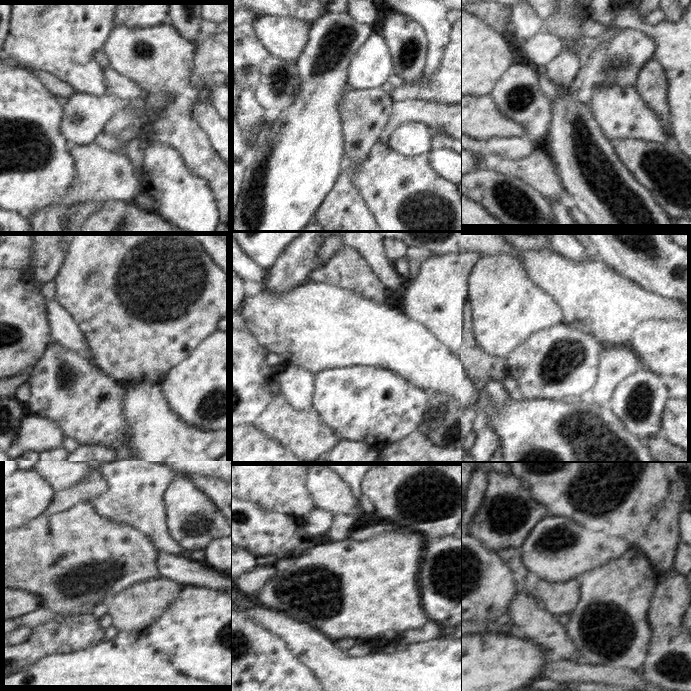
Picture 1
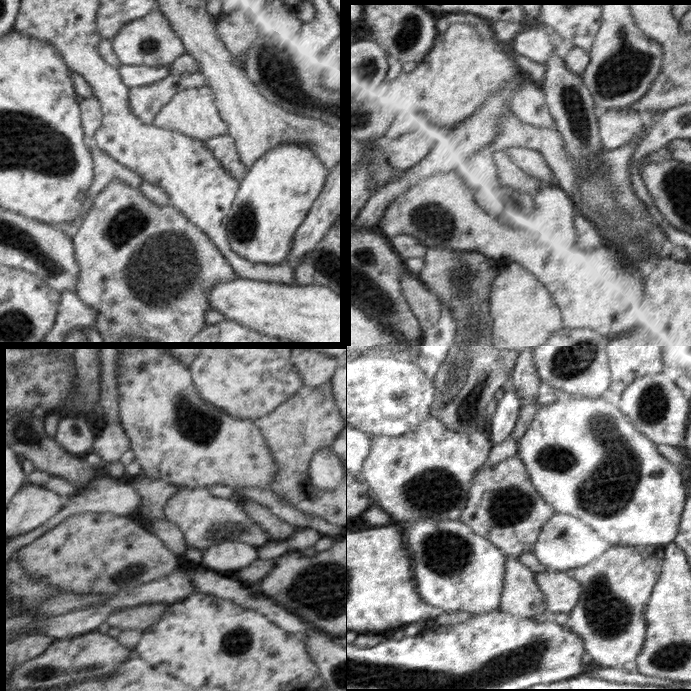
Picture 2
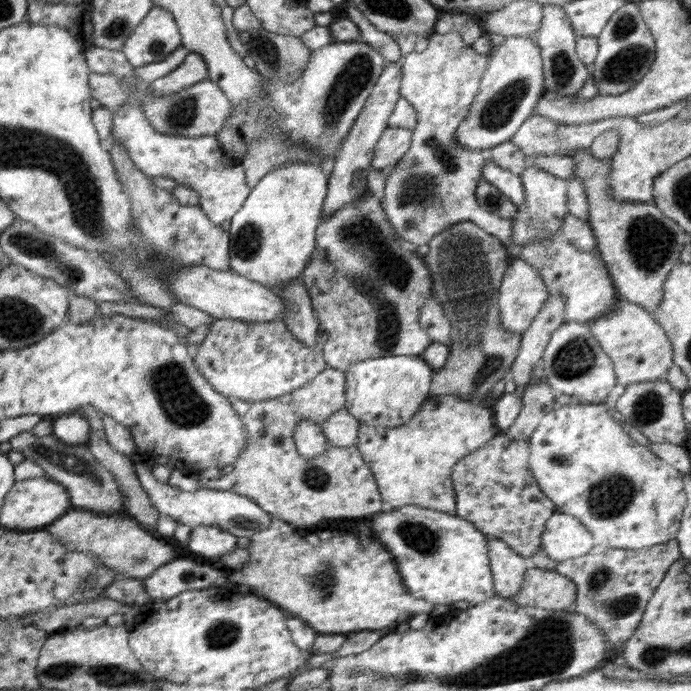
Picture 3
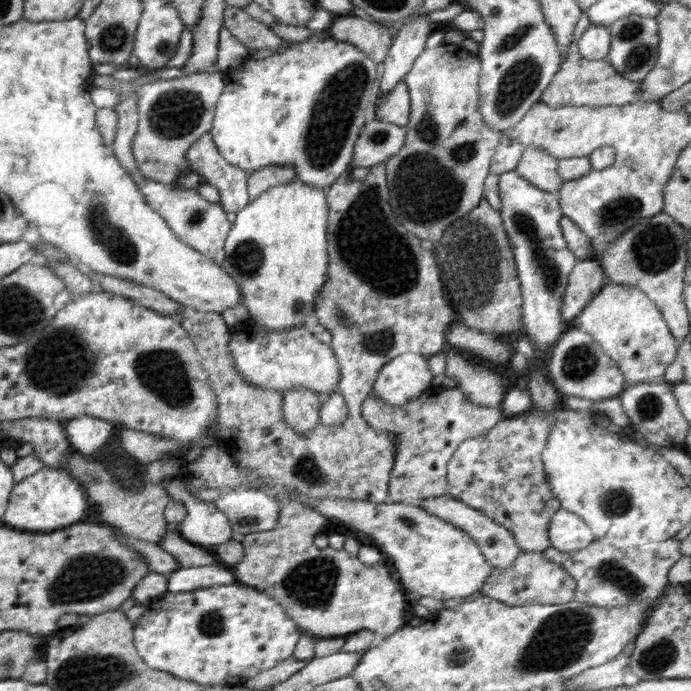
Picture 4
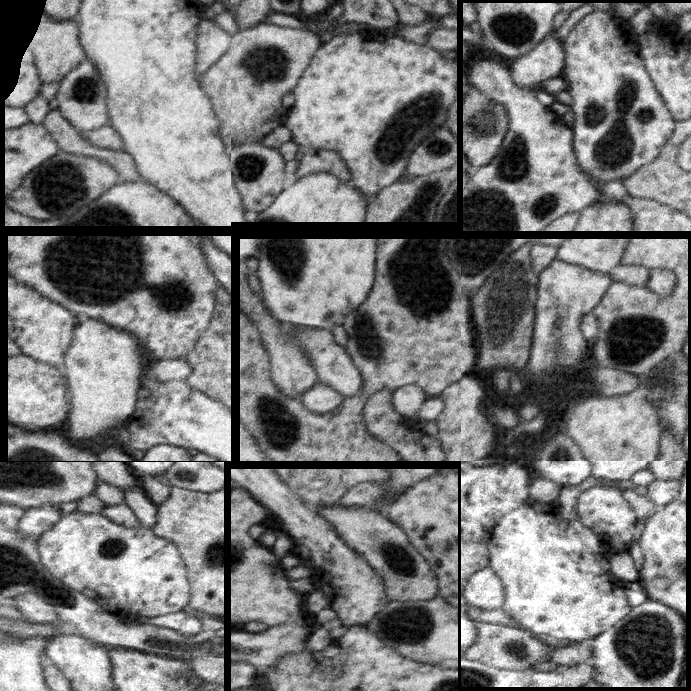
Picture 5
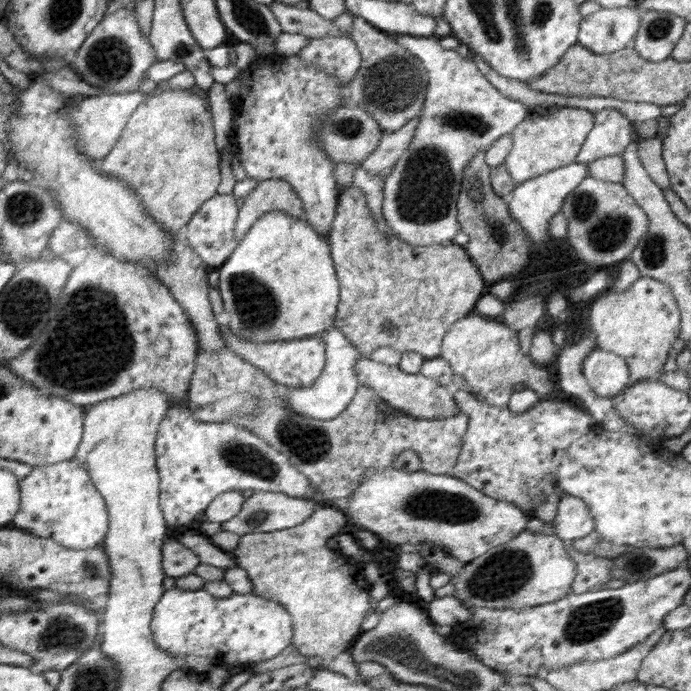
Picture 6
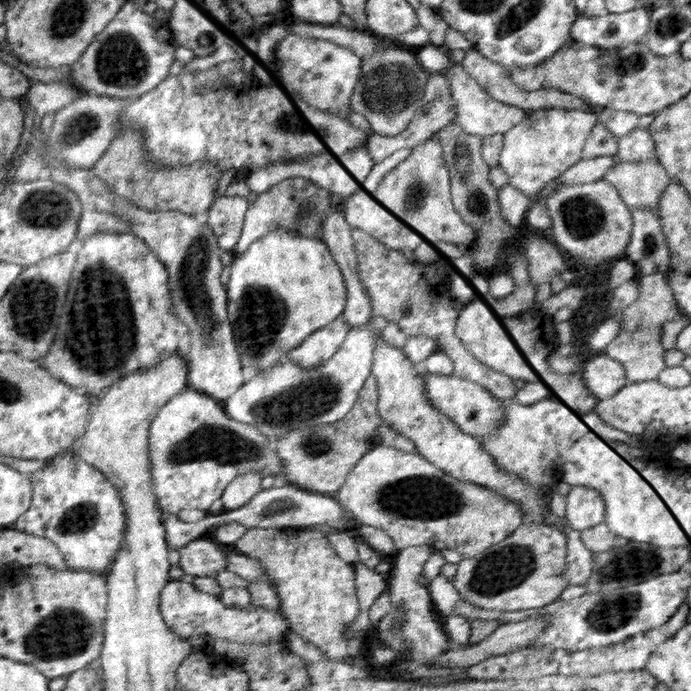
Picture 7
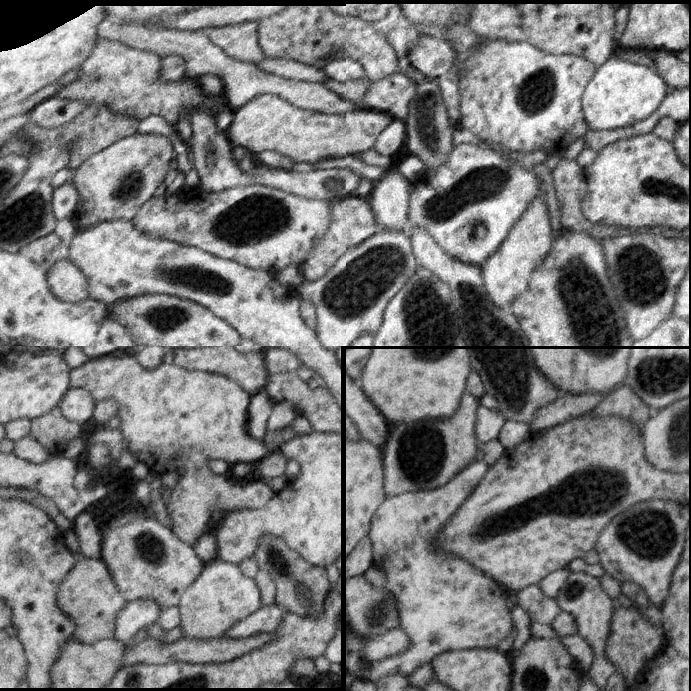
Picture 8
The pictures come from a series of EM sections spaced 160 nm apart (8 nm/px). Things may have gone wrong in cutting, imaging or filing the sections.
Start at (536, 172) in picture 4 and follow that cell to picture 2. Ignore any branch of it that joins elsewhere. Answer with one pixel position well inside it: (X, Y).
(555, 210)

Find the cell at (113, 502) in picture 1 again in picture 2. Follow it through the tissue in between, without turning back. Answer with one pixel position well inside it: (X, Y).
(155, 492)

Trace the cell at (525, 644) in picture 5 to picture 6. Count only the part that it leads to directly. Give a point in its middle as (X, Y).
(592, 572)

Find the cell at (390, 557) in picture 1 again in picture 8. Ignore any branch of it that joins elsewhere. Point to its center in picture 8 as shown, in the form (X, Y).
(265, 122)

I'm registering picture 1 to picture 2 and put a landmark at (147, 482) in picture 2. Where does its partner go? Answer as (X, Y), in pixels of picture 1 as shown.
(143, 472)

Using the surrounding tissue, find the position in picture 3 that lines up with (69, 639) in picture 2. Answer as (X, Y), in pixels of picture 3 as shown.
(61, 635)

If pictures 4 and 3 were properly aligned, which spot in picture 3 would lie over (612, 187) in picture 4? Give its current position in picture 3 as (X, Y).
(612, 187)

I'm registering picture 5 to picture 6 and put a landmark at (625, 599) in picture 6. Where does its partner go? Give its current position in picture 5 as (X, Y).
(509, 679)

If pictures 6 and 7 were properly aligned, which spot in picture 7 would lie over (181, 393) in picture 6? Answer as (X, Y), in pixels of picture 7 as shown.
(184, 390)

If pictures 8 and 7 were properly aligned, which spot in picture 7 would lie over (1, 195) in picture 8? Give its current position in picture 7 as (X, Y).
(626, 600)

